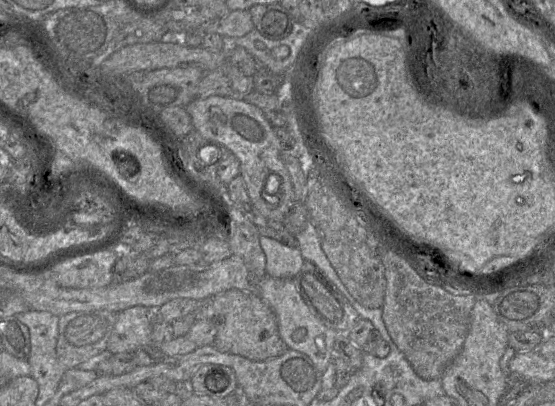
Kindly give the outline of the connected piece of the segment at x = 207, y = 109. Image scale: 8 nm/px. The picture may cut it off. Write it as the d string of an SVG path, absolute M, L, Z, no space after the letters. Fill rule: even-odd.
M242 96L194 98L185 109L191 117L194 130L204 138L220 143L237 157L247 193L259 212L267 219L282 222L296 197L290 174L280 157L279 140L263 112L257 106L244 101ZM270 174L281 178L281 197L274 205L268 204L262 198L262 189Z

